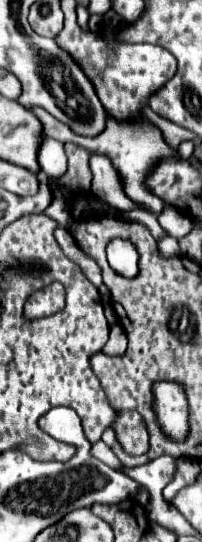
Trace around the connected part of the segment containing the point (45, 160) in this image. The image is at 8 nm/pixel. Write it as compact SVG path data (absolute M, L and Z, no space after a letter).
M43 135L43 145L39 145L39 167L49 177L59 177L67 171L67 155L61 141Z

